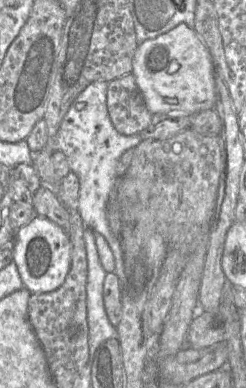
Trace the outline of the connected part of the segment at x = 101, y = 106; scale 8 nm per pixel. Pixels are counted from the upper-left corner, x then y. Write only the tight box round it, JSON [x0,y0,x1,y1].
[51,81,142,299]

